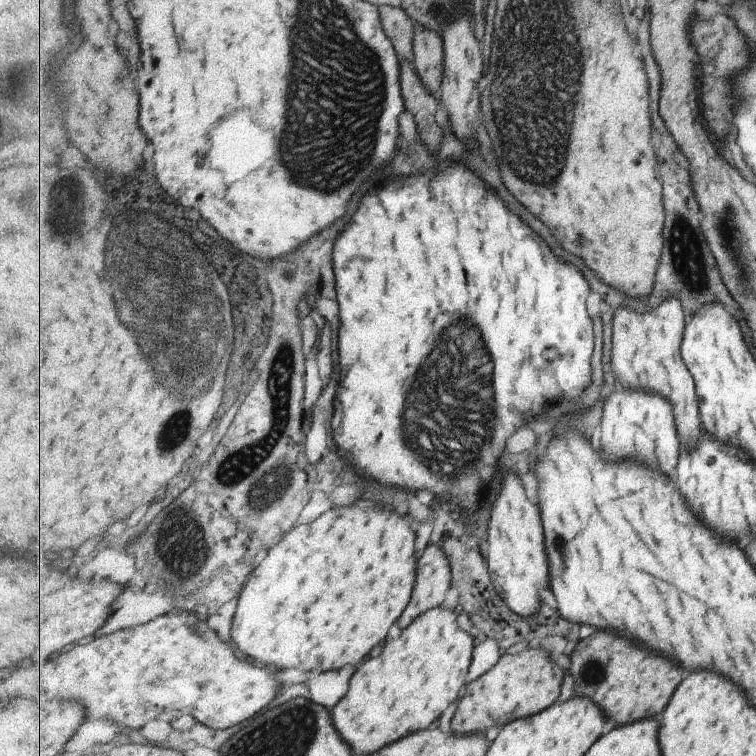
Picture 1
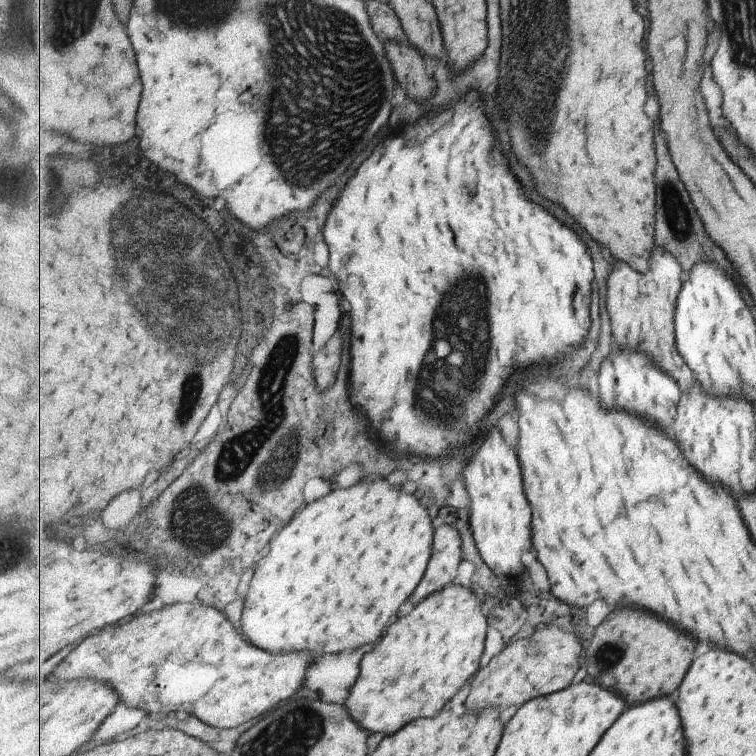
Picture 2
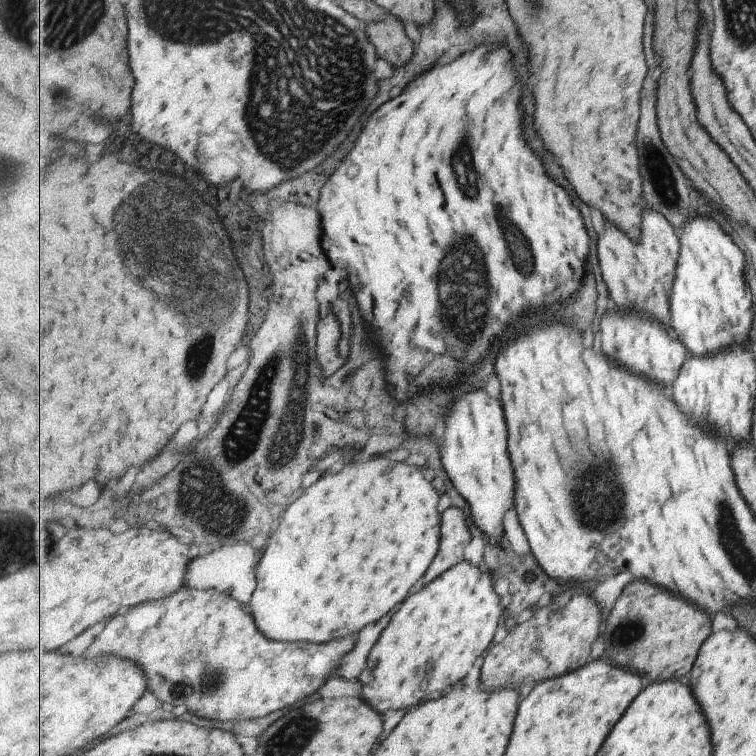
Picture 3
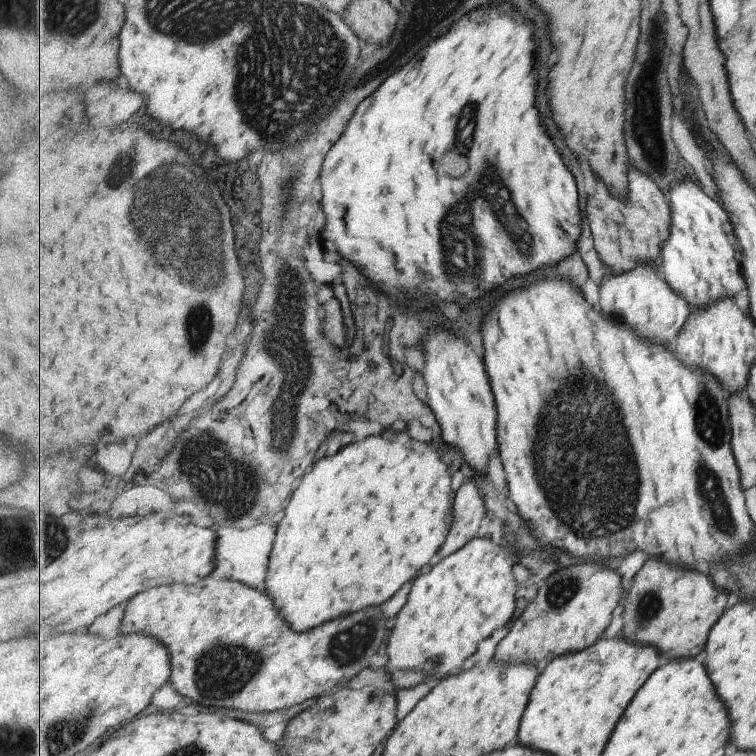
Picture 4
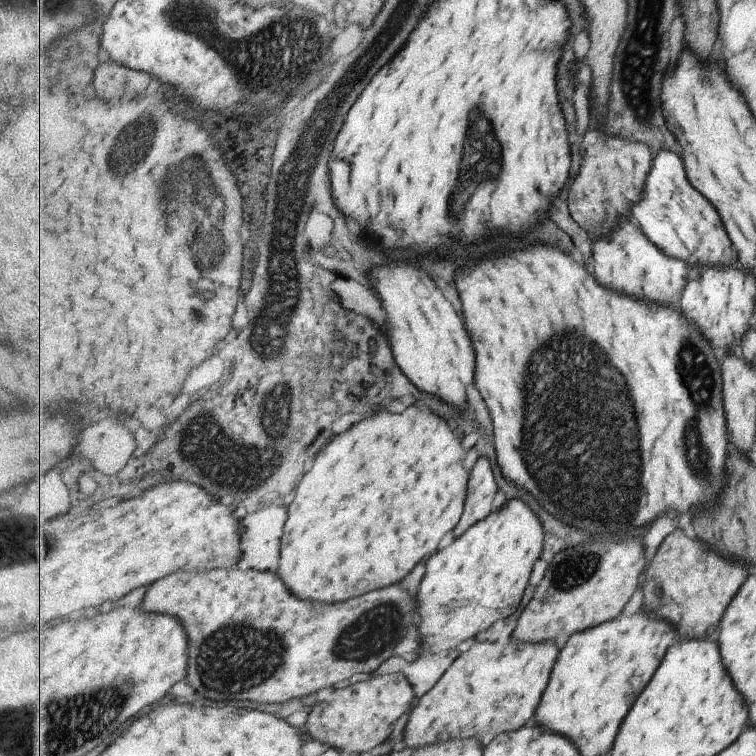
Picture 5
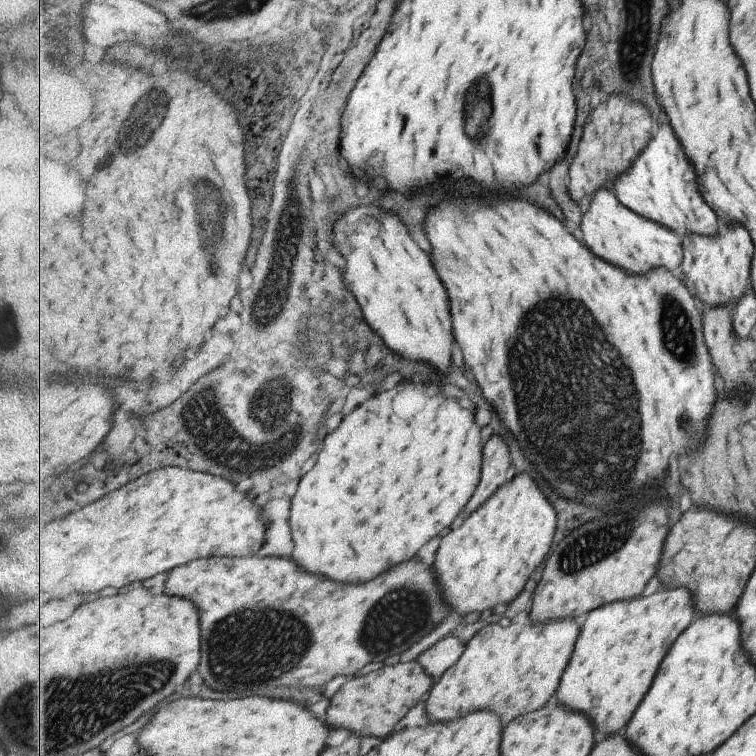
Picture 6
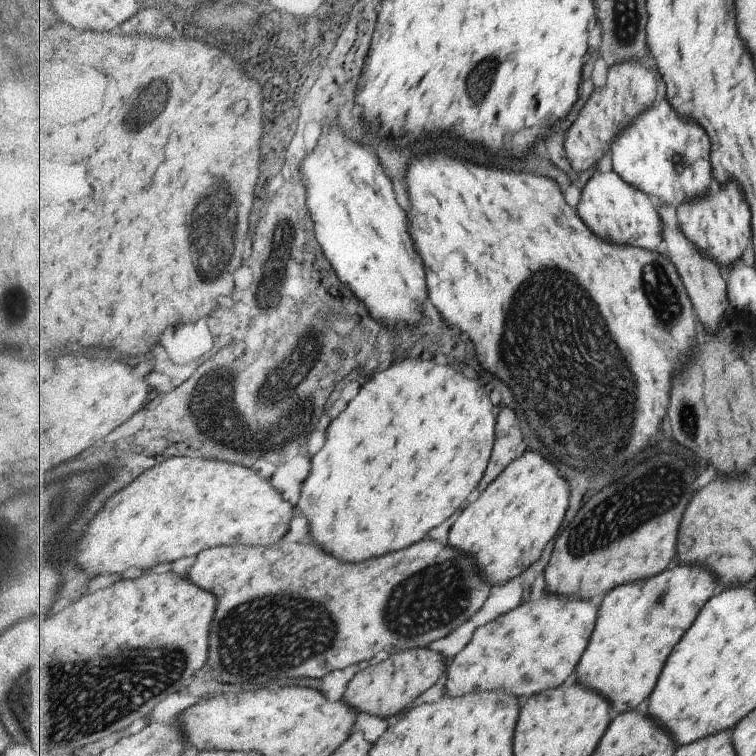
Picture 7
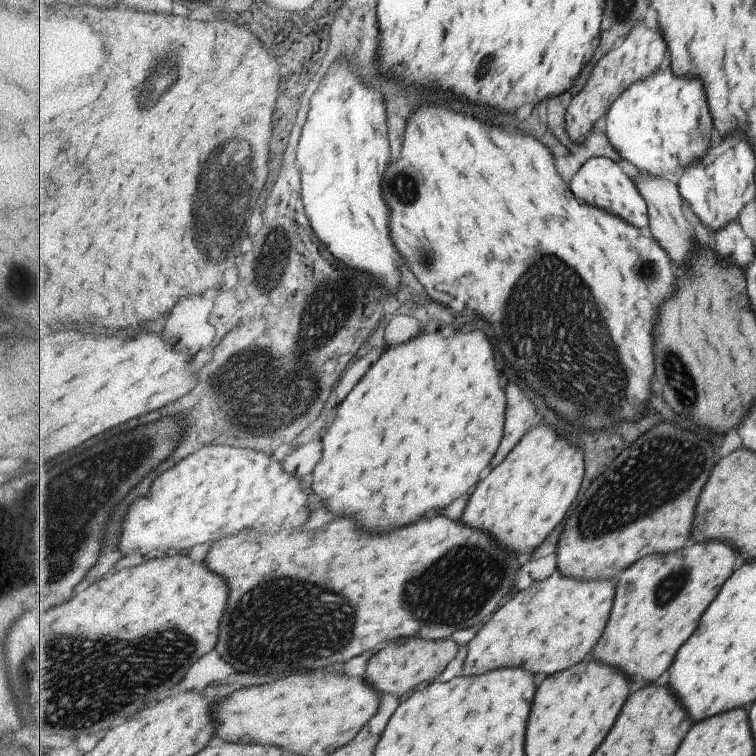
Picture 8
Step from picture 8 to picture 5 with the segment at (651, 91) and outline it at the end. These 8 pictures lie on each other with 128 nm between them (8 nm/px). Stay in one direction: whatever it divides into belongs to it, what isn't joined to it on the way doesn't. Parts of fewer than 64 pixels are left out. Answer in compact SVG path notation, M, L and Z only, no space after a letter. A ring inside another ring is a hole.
M662 149L654 158L645 185L642 199L630 208L630 216L643 228L653 244L659 246L665 254L685 260L689 267L701 264L701 266L725 268L727 264L733 262L733 248L731 248L733 244L731 244L729 234L727 234L727 230L719 218L719 212L709 204L709 200L705 200L705 196L701 196L690 184L688 176L685 174L685 168L683 168L683 160L679 158L679 154Z

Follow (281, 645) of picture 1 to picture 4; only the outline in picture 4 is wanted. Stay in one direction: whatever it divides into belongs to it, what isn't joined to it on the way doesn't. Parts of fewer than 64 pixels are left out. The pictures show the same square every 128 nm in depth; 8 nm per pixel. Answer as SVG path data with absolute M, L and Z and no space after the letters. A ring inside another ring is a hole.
M399 430L395 432L391 438L385 434L379 436L369 436L361 442L355 442L347 448L343 448L339 454L333 456L325 456L323 460L319 460L313 468L311 474L305 476L305 480L301 482L301 488L297 488L297 492L293 492L293 500L289 502L289 510L285 516L285 524L281 524L281 532L277 532L277 544L273 548L273 556L269 564L269 574L267 574L267 582L264 591L273 598L275 606L281 610L281 616L293 626L293 630L301 632L309 632L321 624L325 624L327 620L339 618L343 614L351 614L357 610L363 610L367 606L377 606L387 602L405 582L413 582L415 578L426 569L425 567L433 556L440 552L440 548L444 546L448 539L451 526L453 524L453 504L455 504L456 492L453 492L453 474L449 472L449 464L447 462L439 462L441 454L427 442L417 442L409 436L407 430Z

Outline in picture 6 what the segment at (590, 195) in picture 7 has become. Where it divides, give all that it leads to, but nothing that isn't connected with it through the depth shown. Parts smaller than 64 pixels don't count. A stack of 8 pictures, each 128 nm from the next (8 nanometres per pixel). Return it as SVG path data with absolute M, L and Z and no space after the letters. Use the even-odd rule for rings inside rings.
M602 187L595 192L584 207L582 224L585 246L597 254L599 258L631 272L631 274L649 274L655 268L667 268L677 273L683 264L684 245L682 237L671 228L660 224L659 221L650 220L629 209L621 202L614 188Z

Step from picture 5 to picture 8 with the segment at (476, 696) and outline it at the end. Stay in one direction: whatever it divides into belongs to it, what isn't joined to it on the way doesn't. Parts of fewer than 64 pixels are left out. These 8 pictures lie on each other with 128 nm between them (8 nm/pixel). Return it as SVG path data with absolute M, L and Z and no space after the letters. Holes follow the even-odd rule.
M555 571L553 576L548 576L545 580L534 582L523 592L515 594L498 611L484 623L479 634L466 643L467 653L462 668L463 678L481 674L493 668L501 666L521 666L529 668L531 672L537 674L555 674L563 668L569 668L573 664L579 664L581 660L587 658L587 654L593 653L597 642L604 635L605 628L611 618L613 602L617 591L616 579L611 580L573 580L563 576L559 571Z

